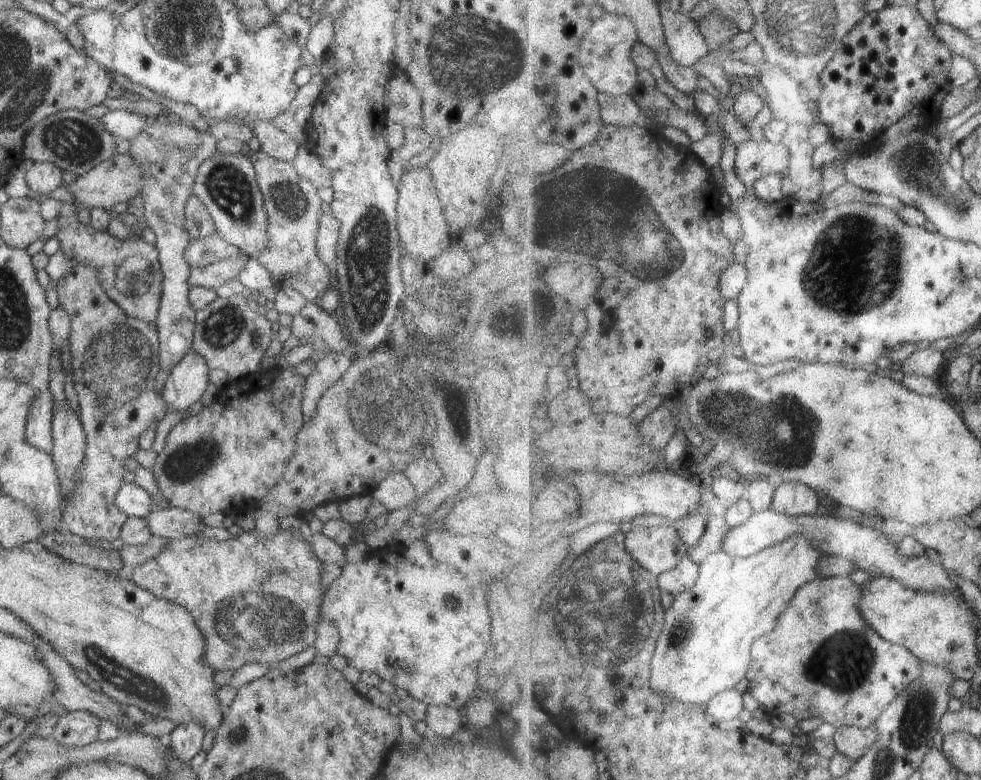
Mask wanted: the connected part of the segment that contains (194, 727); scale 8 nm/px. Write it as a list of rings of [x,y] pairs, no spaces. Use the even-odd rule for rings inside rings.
[[[188,722],[188,724],[178,725],[168,736],[165,741],[169,746],[174,757],[185,763],[190,763],[190,760],[200,752],[202,748],[202,740],[205,735],[205,730],[196,722]]]

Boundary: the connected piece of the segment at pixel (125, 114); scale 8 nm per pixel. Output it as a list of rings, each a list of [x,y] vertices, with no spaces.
[[[110,110],[99,118],[102,126],[116,139],[134,140],[148,126],[146,115],[140,116],[130,111]]]

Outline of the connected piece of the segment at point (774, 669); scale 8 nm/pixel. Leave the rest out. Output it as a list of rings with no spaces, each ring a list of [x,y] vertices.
[[[822,576],[820,580],[814,580],[812,584],[806,584],[806,588],[802,588],[802,592],[798,592],[794,604],[790,604],[790,608],[782,614],[782,618],[778,621],[778,626],[769,636],[761,638],[756,643],[753,650],[753,662],[750,665],[747,679],[750,682],[749,691],[760,701],[760,704],[769,715],[777,715],[779,713],[793,714],[799,720],[808,720],[814,718],[820,720],[820,723],[828,722],[841,729],[845,726],[858,726],[866,730],[870,727],[877,727],[882,715],[885,714],[886,708],[898,700],[898,696],[902,696],[902,690],[910,688],[920,676],[922,676],[922,667],[924,661],[910,652],[909,648],[886,640],[880,636],[864,618],[862,618],[862,610],[858,608],[858,600],[862,600],[862,584],[854,584],[854,580],[826,580],[826,576]]]

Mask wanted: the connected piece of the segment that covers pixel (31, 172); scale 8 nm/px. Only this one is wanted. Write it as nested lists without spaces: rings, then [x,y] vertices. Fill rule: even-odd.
[[[31,163],[26,171],[26,182],[32,192],[42,197],[60,195],[65,184],[64,172],[50,163]]]

